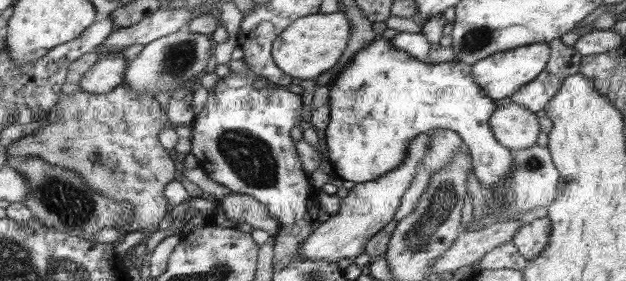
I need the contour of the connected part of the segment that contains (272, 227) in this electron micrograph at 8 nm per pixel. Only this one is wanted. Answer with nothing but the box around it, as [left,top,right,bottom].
[213,193,278,236]

